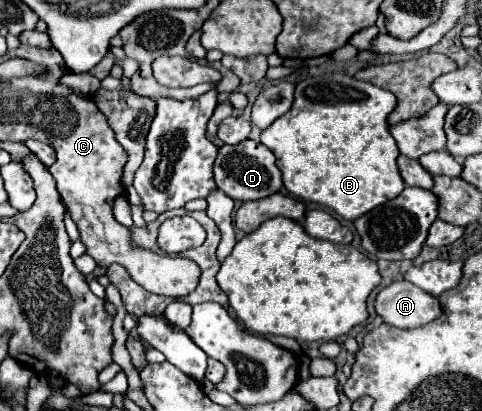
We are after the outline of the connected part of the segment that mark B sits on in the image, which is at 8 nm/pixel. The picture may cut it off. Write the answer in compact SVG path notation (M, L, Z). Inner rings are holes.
M342 73L304 79L296 85L296 101L292 109L262 131L262 143L270 147L272 153L276 155L278 169L284 175L284 187L292 197L308 199L318 205L330 207L340 217L354 221L364 213L372 211L374 207L394 199L404 189L404 181L396 165L396 157L400 155L400 151L396 147L394 137L388 131L388 121L386 121L386 117L392 113L394 107L396 107L396 97L390 91L376 87L368 81L358 81ZM292 137L300 137L302 141L288 143L288 139Z

